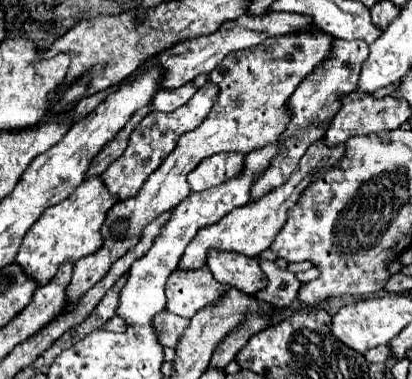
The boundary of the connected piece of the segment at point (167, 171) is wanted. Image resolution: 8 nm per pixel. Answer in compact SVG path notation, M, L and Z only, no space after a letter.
M316 29L312 33L270 37L254 49L242 49L222 59L222 63L208 75L208 79L220 89L210 115L202 121L200 127L188 131L186 135L180 135L176 149L146 179L146 183L134 199L118 201L108 211L106 223L102 227L104 245L98 253L74 263L72 281L66 287L66 311L72 309L94 283L104 279L114 261L118 261L130 247L134 247L140 241L140 235L148 223L152 223L164 211L174 209L190 193L186 175L202 159L216 153L232 151L248 155L250 151L274 143L278 135L282 135L288 123L286 99L290 99L290 95L304 81L304 77L310 75L314 67L328 57L332 41L332 35L326 35L324 31Z

